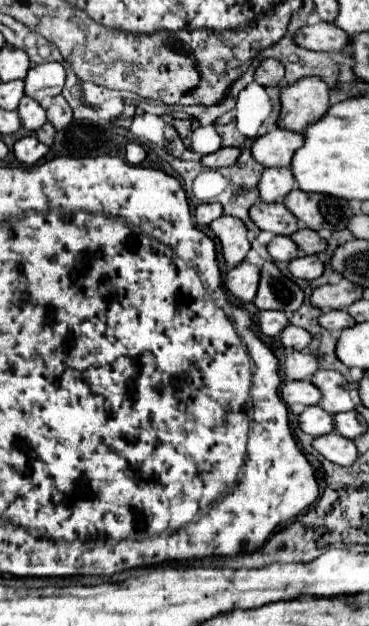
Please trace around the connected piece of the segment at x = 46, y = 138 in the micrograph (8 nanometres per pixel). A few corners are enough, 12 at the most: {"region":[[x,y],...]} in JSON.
{"region":[[51,122],[37,130],[37,138],[43,144],[53,144],[57,130]]}

